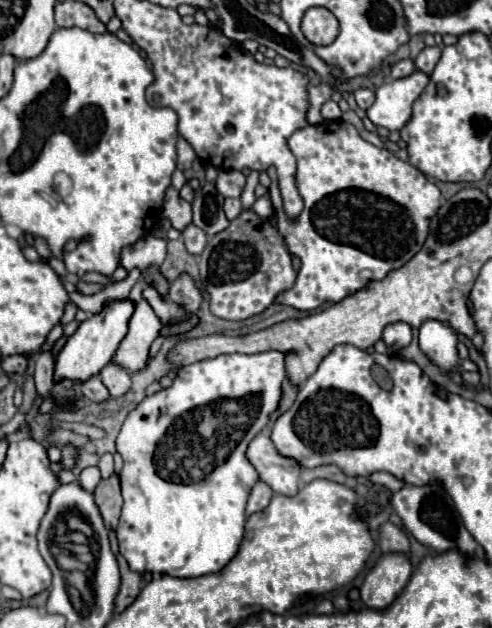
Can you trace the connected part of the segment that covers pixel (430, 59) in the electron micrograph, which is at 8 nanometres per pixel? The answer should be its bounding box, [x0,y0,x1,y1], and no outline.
[415,46,441,74]

